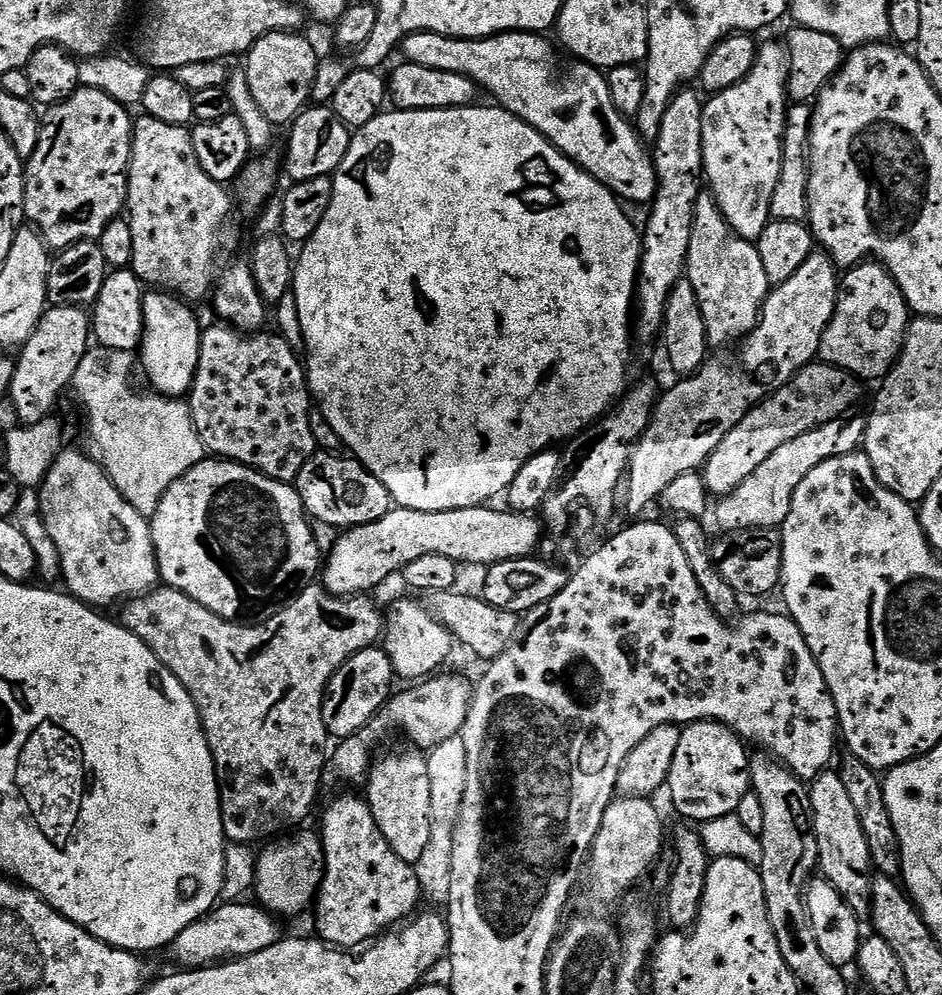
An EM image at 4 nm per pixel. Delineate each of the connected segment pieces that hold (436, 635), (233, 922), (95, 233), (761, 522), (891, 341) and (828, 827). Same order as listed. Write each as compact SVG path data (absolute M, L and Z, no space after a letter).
M419 599L396 600L389 606L388 612L386 608L382 647L390 658L393 673L397 677L405 676L408 682L416 682L443 669L440 667L447 662L448 655L454 649L454 641L446 626L442 626Z
M255 903L245 908L240 906L217 906L207 916L196 920L170 945L170 953L177 960L177 965L184 968L203 968L217 962L227 962L238 956L258 954L258 950L266 950L266 946L274 946L282 938L281 921L272 912Z
M82 86L61 104L47 109L38 150L26 161L24 214L49 249L63 250L83 240L99 241L106 226L125 211L134 116L124 106L102 90Z
M849 414L834 422L826 422L814 430L806 430L806 434L798 434L791 442L786 442L736 492L717 499L714 508L720 511L721 533L737 532L743 528L775 528L779 529L790 514L790 502L794 498L794 490L802 483L802 478L814 470L814 466L822 466L835 456L845 456L857 451L864 443L864 431L868 429L867 419L863 415Z
M865 262L849 268L840 276L840 293L836 296L836 309L830 318L830 326L822 334L819 359L850 373L861 381L883 381L888 371L896 365L904 348L904 335L908 333L910 309L902 290L883 264Z
M826 770L823 774L817 776L815 780L811 781L808 789L808 797L810 798L810 806L812 807L812 829L818 842L818 858L816 859L816 863L818 865L819 875L823 879L828 880L830 886L834 886L834 890L838 890L838 894L842 894L842 898L851 906L856 916L861 918L867 917L872 910L872 877L874 875L872 859L870 858L870 846L866 846L866 834L862 834L862 822L858 822L858 810L854 810L854 805L851 802L849 792L846 791L846 786L842 786L842 778L839 771Z

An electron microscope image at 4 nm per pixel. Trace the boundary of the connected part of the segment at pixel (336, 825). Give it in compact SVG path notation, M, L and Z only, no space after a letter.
M360 796L359 798L338 797L325 810L324 825L318 828L318 835L324 845L324 872L319 893L314 901L315 935L325 944L341 950L359 949L373 938L379 937L385 930L407 921L421 907L419 904L420 898L422 899L422 891L413 865L407 864L391 849L389 842L378 828L378 822L371 813L367 799Z

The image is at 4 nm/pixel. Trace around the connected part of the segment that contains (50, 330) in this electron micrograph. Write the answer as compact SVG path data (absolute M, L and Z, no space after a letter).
M52 306L45 311L34 334L22 345L16 360L12 379L10 405L16 411L21 425L37 424L53 415L52 407L60 400L64 391L69 391L75 381L76 371L82 358L88 352L93 339L92 322L89 313L74 306Z

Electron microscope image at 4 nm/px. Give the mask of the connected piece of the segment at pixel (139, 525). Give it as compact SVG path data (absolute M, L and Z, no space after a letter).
M61 451L47 476L43 477L40 494L40 514L44 525L58 546L60 570L67 591L77 600L89 606L116 604L144 596L161 583L156 565L156 551L152 545L152 529L149 521L114 486L101 464L80 452Z

